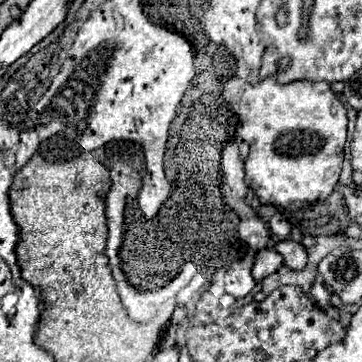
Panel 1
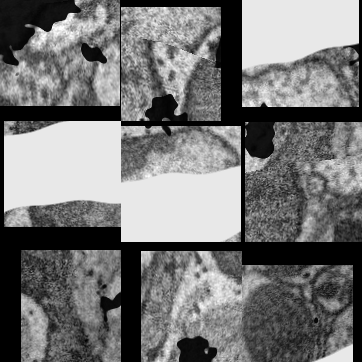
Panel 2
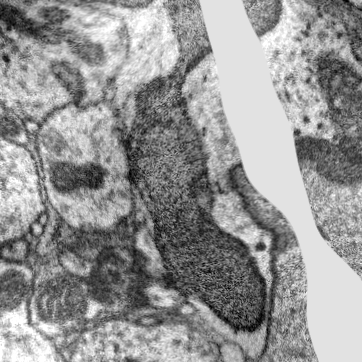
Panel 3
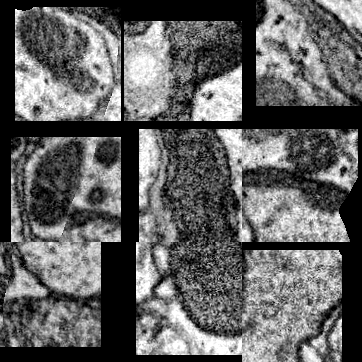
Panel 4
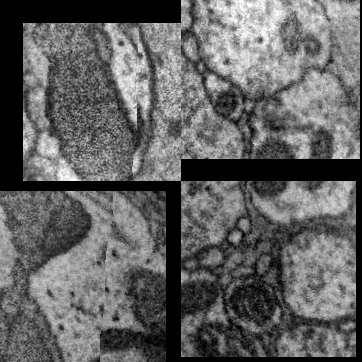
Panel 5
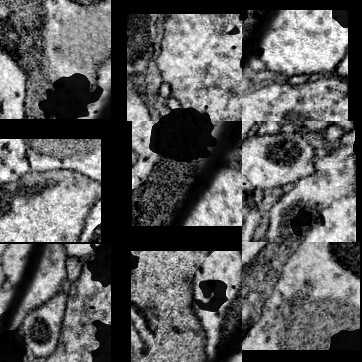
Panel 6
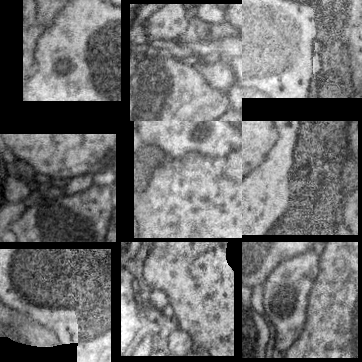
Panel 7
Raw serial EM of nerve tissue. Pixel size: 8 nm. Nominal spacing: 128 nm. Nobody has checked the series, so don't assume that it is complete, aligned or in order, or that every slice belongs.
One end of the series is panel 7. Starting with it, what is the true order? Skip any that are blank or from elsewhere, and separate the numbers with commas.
7, 2, 6, 4, 5, 3, 1

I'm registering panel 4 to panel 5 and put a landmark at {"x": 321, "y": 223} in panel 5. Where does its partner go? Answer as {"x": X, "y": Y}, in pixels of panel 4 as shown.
{"x": 101, "y": 228}

